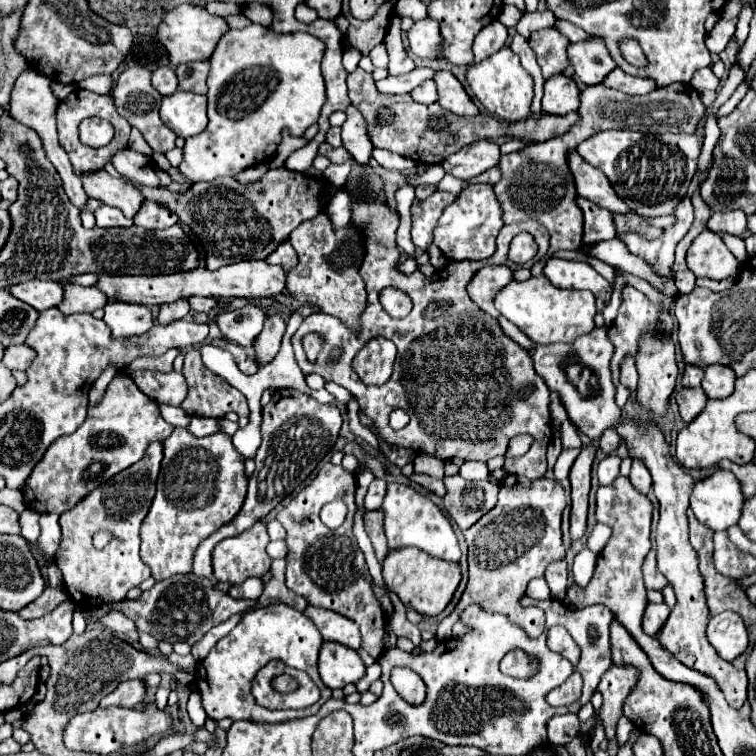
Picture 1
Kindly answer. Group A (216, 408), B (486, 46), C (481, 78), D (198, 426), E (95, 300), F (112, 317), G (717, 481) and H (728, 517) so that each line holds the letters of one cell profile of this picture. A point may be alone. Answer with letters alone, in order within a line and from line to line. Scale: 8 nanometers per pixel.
A
B
C
D
E
F
G H

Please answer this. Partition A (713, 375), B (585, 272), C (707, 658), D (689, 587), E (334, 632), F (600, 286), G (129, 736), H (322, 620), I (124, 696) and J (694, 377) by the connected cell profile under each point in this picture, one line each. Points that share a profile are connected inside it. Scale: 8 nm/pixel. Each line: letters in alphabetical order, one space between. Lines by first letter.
A
B F
C D
E H
G
I
J

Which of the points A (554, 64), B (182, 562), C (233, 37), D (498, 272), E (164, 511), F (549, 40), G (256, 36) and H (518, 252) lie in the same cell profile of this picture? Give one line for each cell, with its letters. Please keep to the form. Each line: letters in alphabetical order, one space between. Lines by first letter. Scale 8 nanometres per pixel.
A F
B E
C G
D
H

